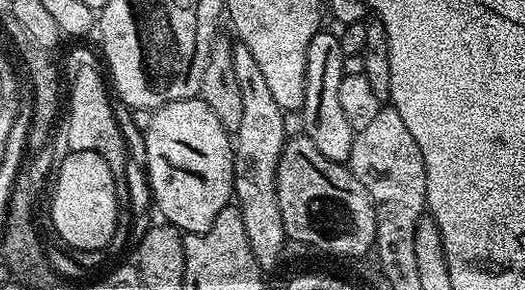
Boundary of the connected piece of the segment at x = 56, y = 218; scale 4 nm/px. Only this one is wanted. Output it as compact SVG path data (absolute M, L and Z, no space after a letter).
M79 151L66 156L66 159L55 167L49 219L53 222L58 237L67 246L74 247L74 252L106 249L117 228L115 177L107 166L107 161L103 161L103 157L99 157L97 153Z

